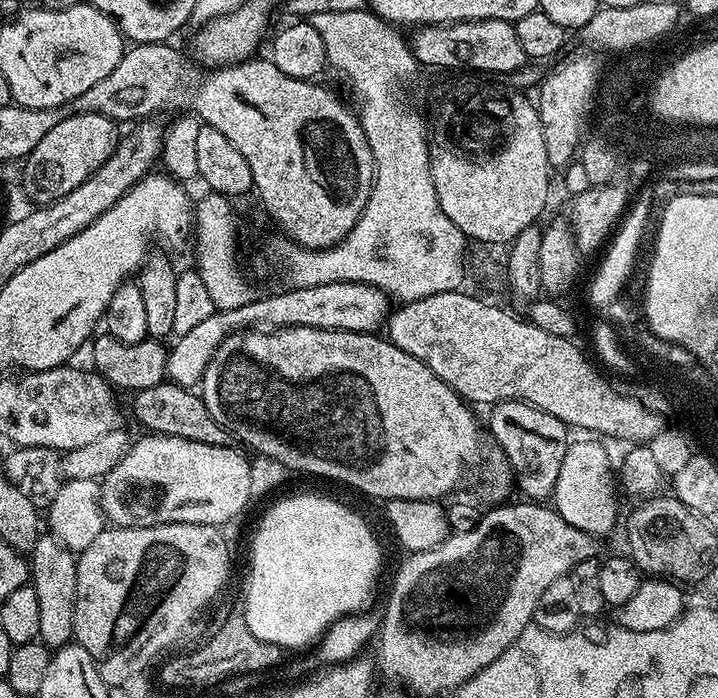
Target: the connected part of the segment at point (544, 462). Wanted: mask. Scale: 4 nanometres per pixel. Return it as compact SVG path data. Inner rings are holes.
M503 400L491 405L488 426L493 438L504 452L505 461L519 488L529 501L547 501L557 484L562 458L568 445L567 425L522 400Z

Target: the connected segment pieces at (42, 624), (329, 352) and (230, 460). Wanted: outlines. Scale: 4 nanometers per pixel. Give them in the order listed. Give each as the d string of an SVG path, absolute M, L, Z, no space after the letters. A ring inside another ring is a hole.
M50 534L41 535L30 553L30 583L34 594L38 594L38 639L50 650L64 648L74 640L74 606L78 598L77 559L77 553L58 543Z
M274 328L271 330L245 330L230 334L216 347L216 353L206 366L204 378L198 385L206 402L206 410L214 414L214 422L226 426L237 441L245 440L256 454L277 460L288 468L289 473L305 472L308 476L321 476L324 480L337 480L340 484L349 484L368 496L377 496L380 502L389 500L440 500L447 492L456 488L456 483L464 476L464 463L476 452L480 444L480 428L476 425L476 416L463 396L453 388L446 386L418 358L398 350L383 335L371 332L347 332L329 328Z
M144 434L141 440L131 441L128 453L99 481L104 515L115 527L141 528L174 522L227 525L253 499L250 484L250 460L235 447L206 446L186 438Z

